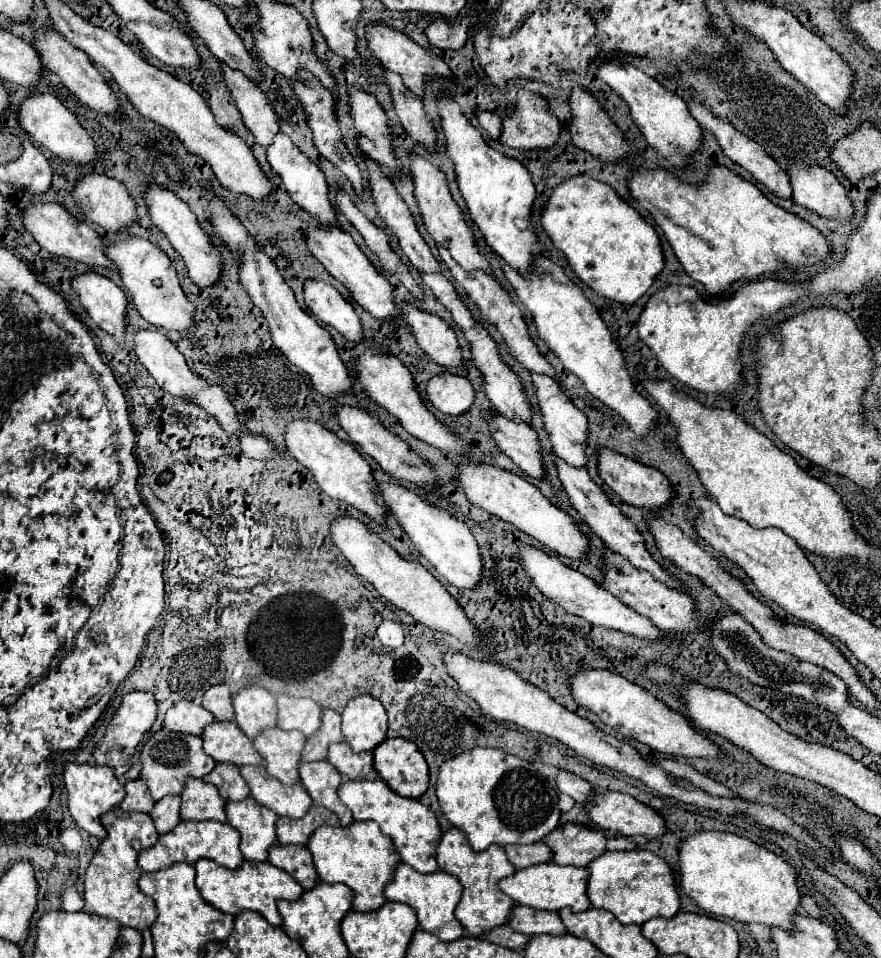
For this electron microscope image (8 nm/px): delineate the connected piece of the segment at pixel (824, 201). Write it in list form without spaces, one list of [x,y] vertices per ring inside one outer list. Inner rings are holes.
[[[795,160],[787,168],[793,188],[793,202],[801,204],[825,218],[845,222],[853,216],[853,204],[843,184],[823,166]]]

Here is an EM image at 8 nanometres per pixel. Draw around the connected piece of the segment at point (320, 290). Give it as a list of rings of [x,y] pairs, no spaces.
[[[309,278],[309,280],[305,280],[303,288],[305,288],[303,290],[305,304],[317,320],[333,326],[337,332],[341,332],[351,342],[359,342],[363,338],[361,322],[355,314],[353,304],[349,304],[335,290],[335,286]]]

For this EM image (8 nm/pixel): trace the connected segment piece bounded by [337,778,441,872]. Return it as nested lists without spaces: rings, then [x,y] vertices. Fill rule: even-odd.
[[[343,780],[337,790],[341,802],[351,810],[353,818],[359,820],[375,820],[379,828],[393,840],[395,850],[401,854],[401,862],[409,864],[417,872],[435,872],[435,848],[441,838],[441,828],[437,824],[435,812],[423,806],[419,800],[409,800],[393,790],[383,780]]]

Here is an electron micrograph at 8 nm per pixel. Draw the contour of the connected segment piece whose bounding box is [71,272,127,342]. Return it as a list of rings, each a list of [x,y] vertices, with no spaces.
[[[85,272],[83,276],[71,276],[71,288],[79,294],[79,302],[93,322],[111,332],[117,342],[123,342],[125,330],[125,292],[107,276],[97,272]]]

